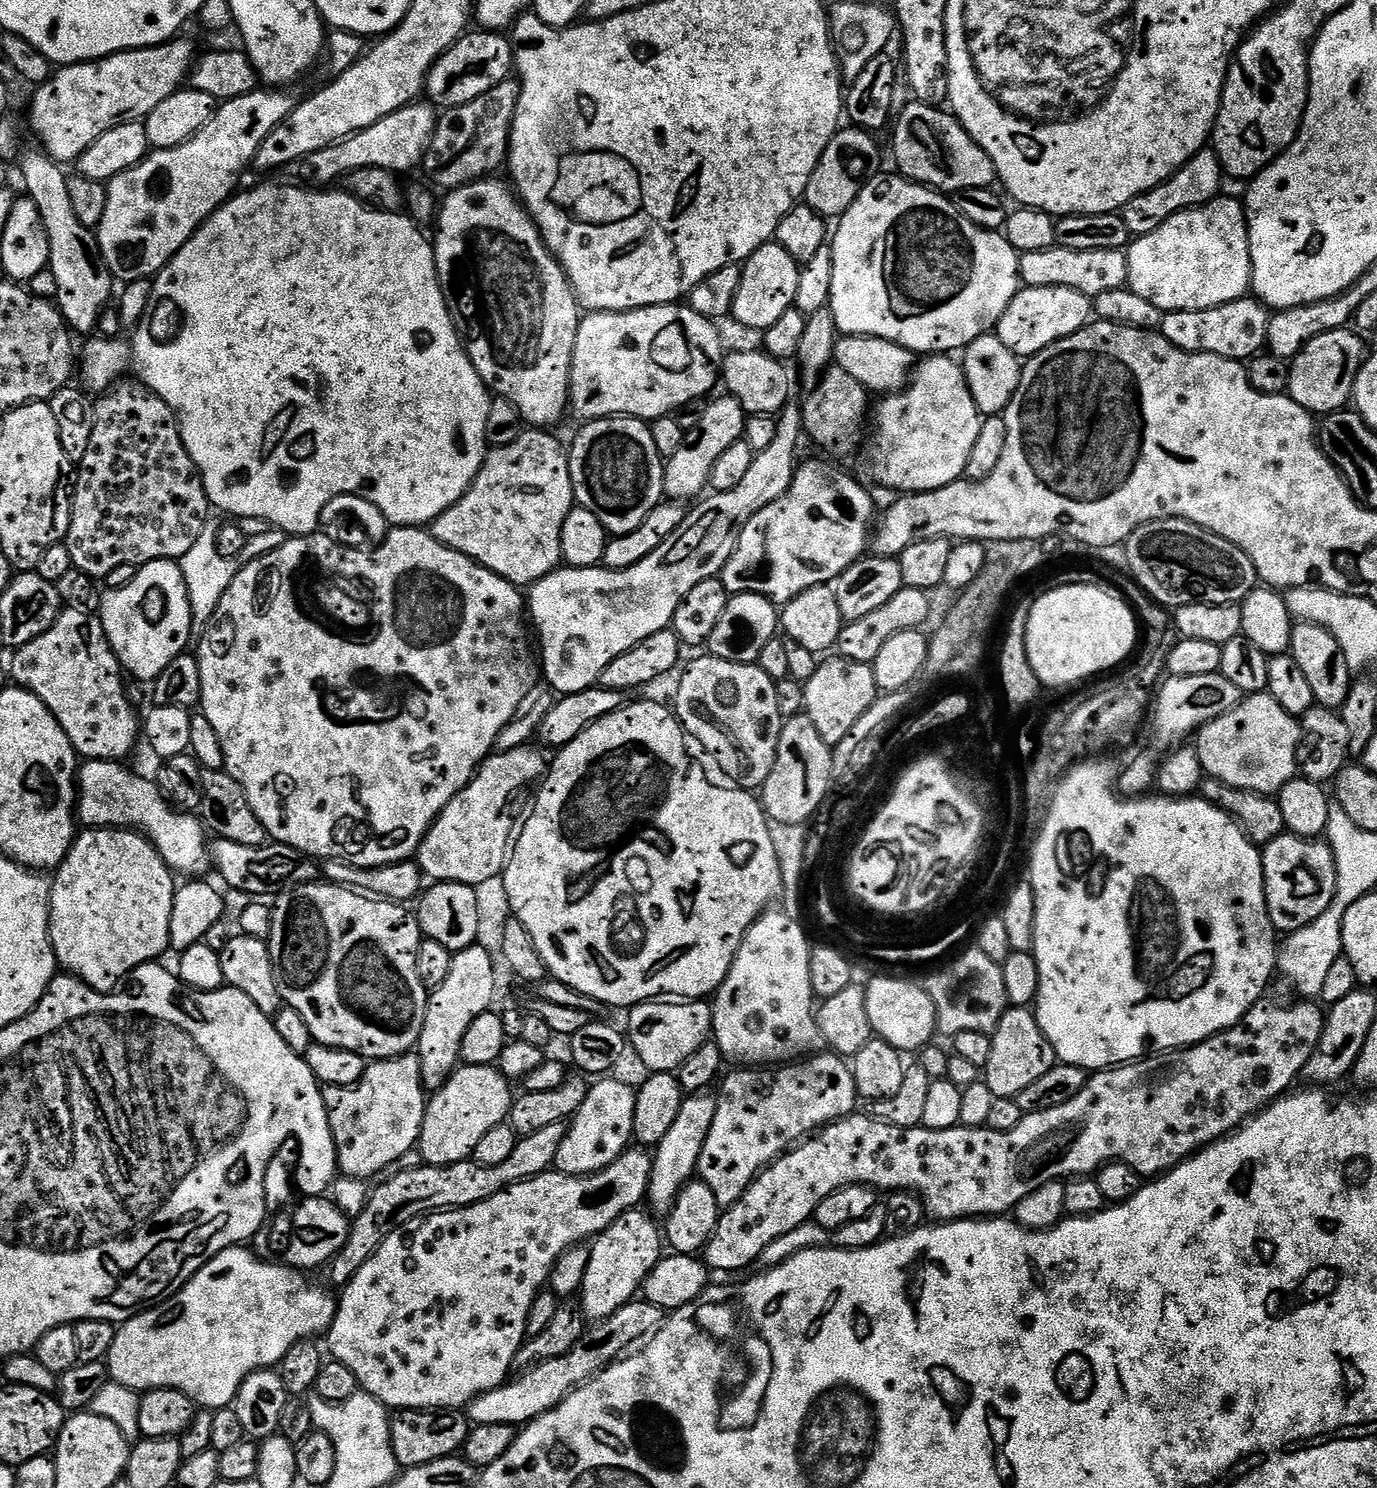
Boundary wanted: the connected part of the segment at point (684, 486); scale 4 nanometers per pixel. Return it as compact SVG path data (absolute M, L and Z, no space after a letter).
M721 394L717 400L711 400L704 404L704 413L698 418L696 425L684 434L682 446L674 454L674 458L665 463L664 494L669 501L695 501L708 488L710 470L714 470L714 462L718 462L718 457L729 446L734 446L734 442L744 438L744 427L748 416L742 410L740 403L727 394Z

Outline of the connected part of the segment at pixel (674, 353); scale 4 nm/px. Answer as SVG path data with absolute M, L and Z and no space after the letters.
M680 302L655 304L629 312L588 312L580 321L574 342L572 377L568 387L571 415L576 415L580 422L606 420L613 416L630 416L651 422L688 404L703 401L721 379L726 355L726 347L716 328L719 327L713 321L702 318L702 314Z

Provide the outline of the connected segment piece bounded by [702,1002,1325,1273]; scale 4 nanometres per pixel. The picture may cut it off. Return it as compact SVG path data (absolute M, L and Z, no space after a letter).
M1261 1002L1247 1012L1244 1017L1232 1028L1225 1032L1219 1032L1217 1036L1211 1036L1201 1044L1193 1044L1190 1048L1178 1048L1171 1052L1161 1052L1149 1055L1147 1058L1137 1060L1130 1064L1122 1064L1115 1068L1105 1068L1096 1070L1089 1075L1088 1080L1070 1098L1070 1102L1062 1102L1062 1106L1054 1106L1050 1110L1027 1113L1018 1126L1009 1132L995 1132L988 1127L965 1128L957 1126L950 1130L930 1130L923 1126L918 1128L899 1128L898 1126L886 1126L886 1122L878 1122L874 1118L863 1114L853 1114L843 1116L840 1120L833 1120L830 1124L825 1124L815 1134L807 1137L803 1142L795 1145L791 1150L772 1161L767 1168L764 1168L753 1179L751 1186L742 1194L742 1198L736 1204L731 1204L729 1208L723 1209L720 1213L720 1221L710 1234L710 1242L704 1248L702 1259L713 1273L716 1272L740 1272L743 1268L755 1265L760 1259L762 1250L774 1242L774 1238L782 1238L782 1234L790 1234L790 1230L798 1230L798 1226L809 1223L815 1217L816 1207L830 1194L834 1194L839 1188L849 1188L855 1184L862 1184L865 1188L879 1190L884 1194L893 1192L914 1192L924 1203L927 1215L940 1222L949 1220L966 1220L969 1218L1000 1218L1011 1213L1016 1207L1016 1203L1026 1194L1038 1190L1038 1186L1046 1186L1046 1182L1051 1180L1063 1181L1065 1178L1088 1178L1100 1171L1106 1164L1119 1162L1130 1166L1142 1178L1156 1178L1161 1174L1175 1168L1183 1160L1191 1156L1193 1152L1208 1147L1214 1141L1220 1140L1223 1136L1228 1136L1231 1132L1243 1125L1244 1121L1256 1115L1262 1109L1268 1107L1273 1100L1279 1100L1293 1087L1292 1084L1297 1079L1301 1079L1306 1062L1310 1062L1310 1054L1314 1054L1314 1046L1318 1046L1318 1038L1322 1034L1325 1013L1321 1005L1316 1002L1300 1002L1304 1004L1288 1004L1285 1008L1275 1008L1272 1004Z

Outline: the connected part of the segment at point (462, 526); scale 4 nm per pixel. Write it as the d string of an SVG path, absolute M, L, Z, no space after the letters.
M525 430L510 446L492 448L468 493L432 521L432 537L517 586L537 584L561 567L562 522L576 504L576 495L570 478L569 449L565 445L563 448L552 434L548 430Z

